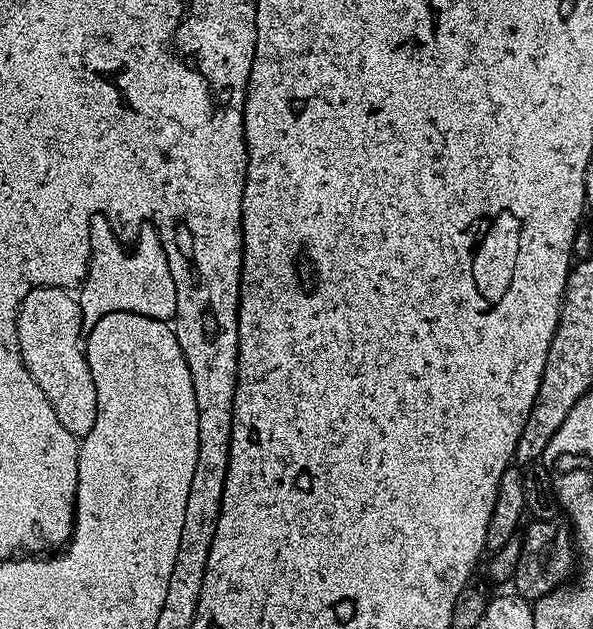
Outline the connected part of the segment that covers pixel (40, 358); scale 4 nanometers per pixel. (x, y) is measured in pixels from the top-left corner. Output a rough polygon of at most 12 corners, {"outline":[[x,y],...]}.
{"outline":[[56,289],[32,293],[19,316],[28,382],[56,405],[84,369],[76,305]]}

